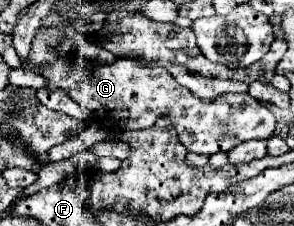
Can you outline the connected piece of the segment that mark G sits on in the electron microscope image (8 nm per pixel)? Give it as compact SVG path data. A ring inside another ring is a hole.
M40 28L30 46L28 66L30 66L30 70L34 70L46 78L48 90L60 88L60 90L68 92L70 98L74 102L78 102L82 108L86 108L86 112L90 112L90 116L96 118L98 124L106 130L116 130L116 132L142 130L142 128L150 128L150 124L154 124L154 120L158 120L158 116L170 116L180 142L186 146L188 152L196 152L196 154L216 154L218 150L228 152L230 148L234 148L246 140L268 140L274 134L276 118L262 102L252 102L248 106L240 104L238 108L222 106L222 98L246 96L246 94L224 94L214 100L204 100L204 98L194 96L188 88L180 86L166 68L148 68L148 66L140 66L140 64L136 64L132 60L124 60L124 58L118 58L114 64L102 64L102 62L96 63L96 60L88 60L88 58L80 56L78 52L62 54L60 52L62 38L64 38L64 34L58 28Z

